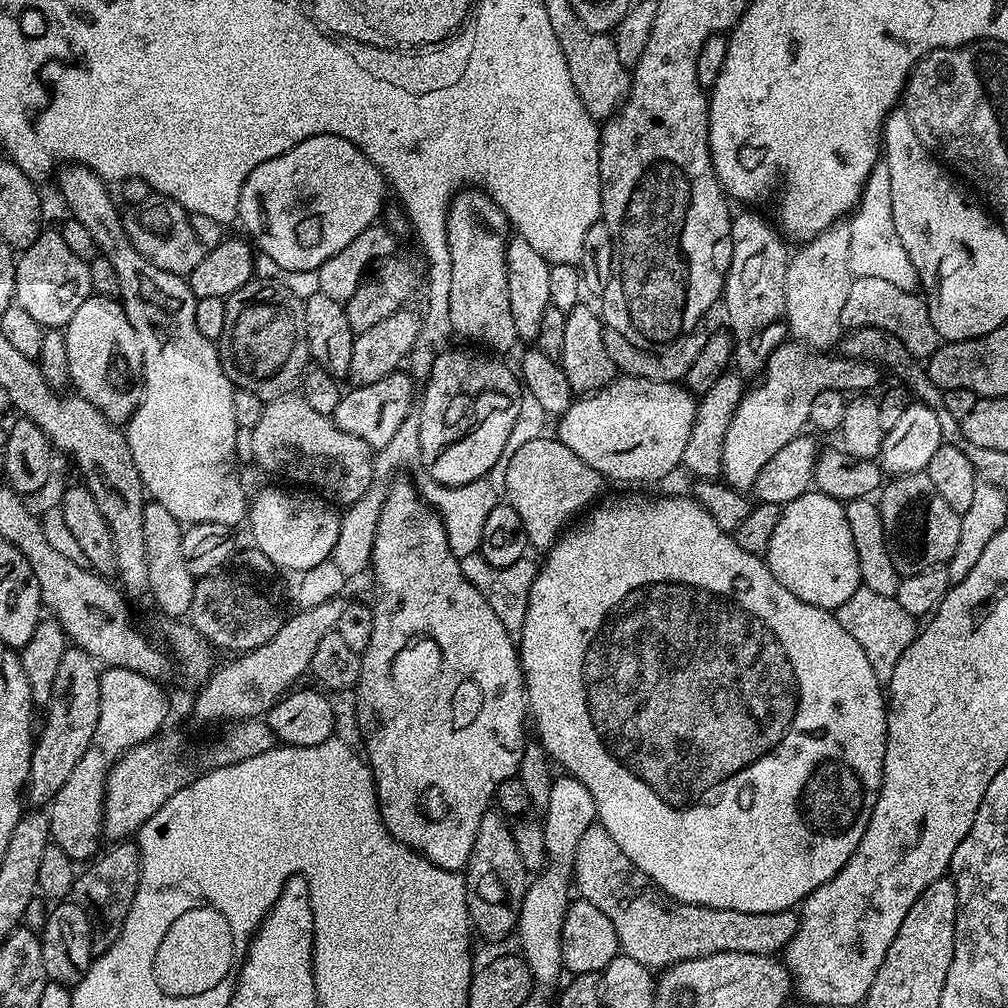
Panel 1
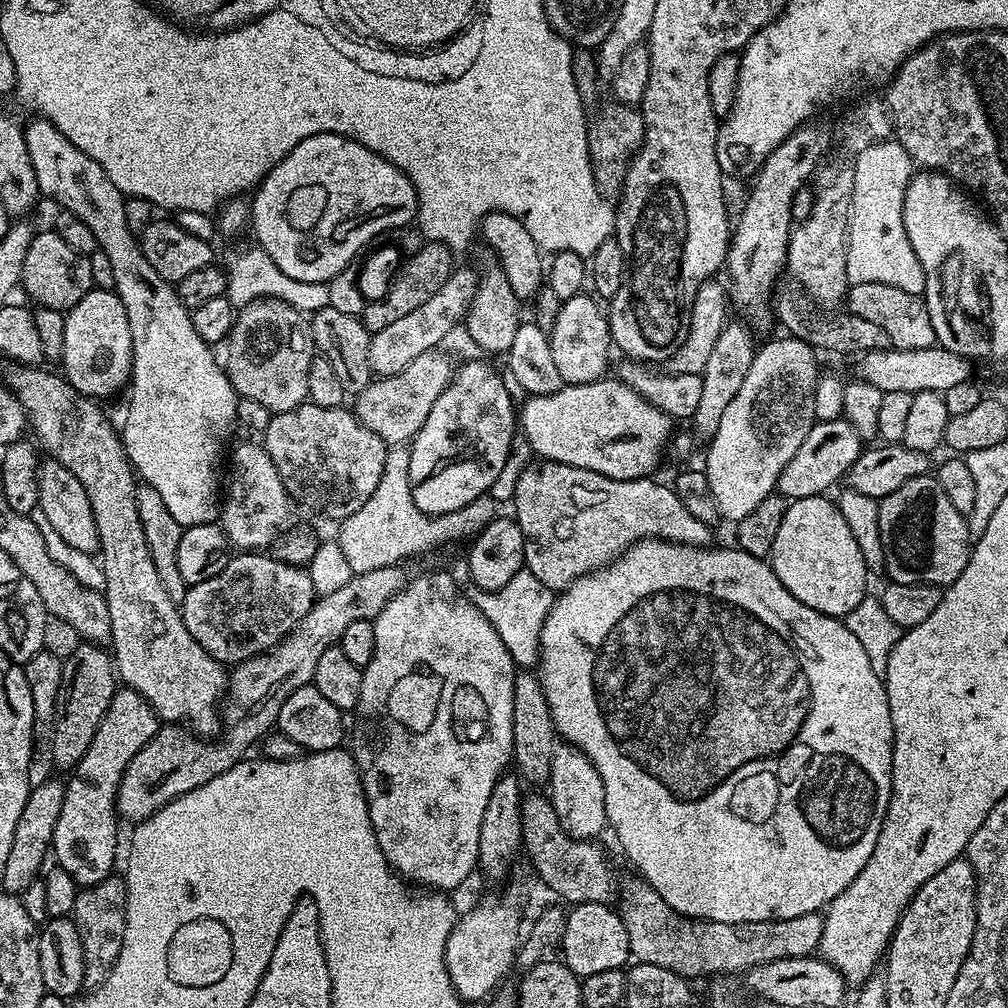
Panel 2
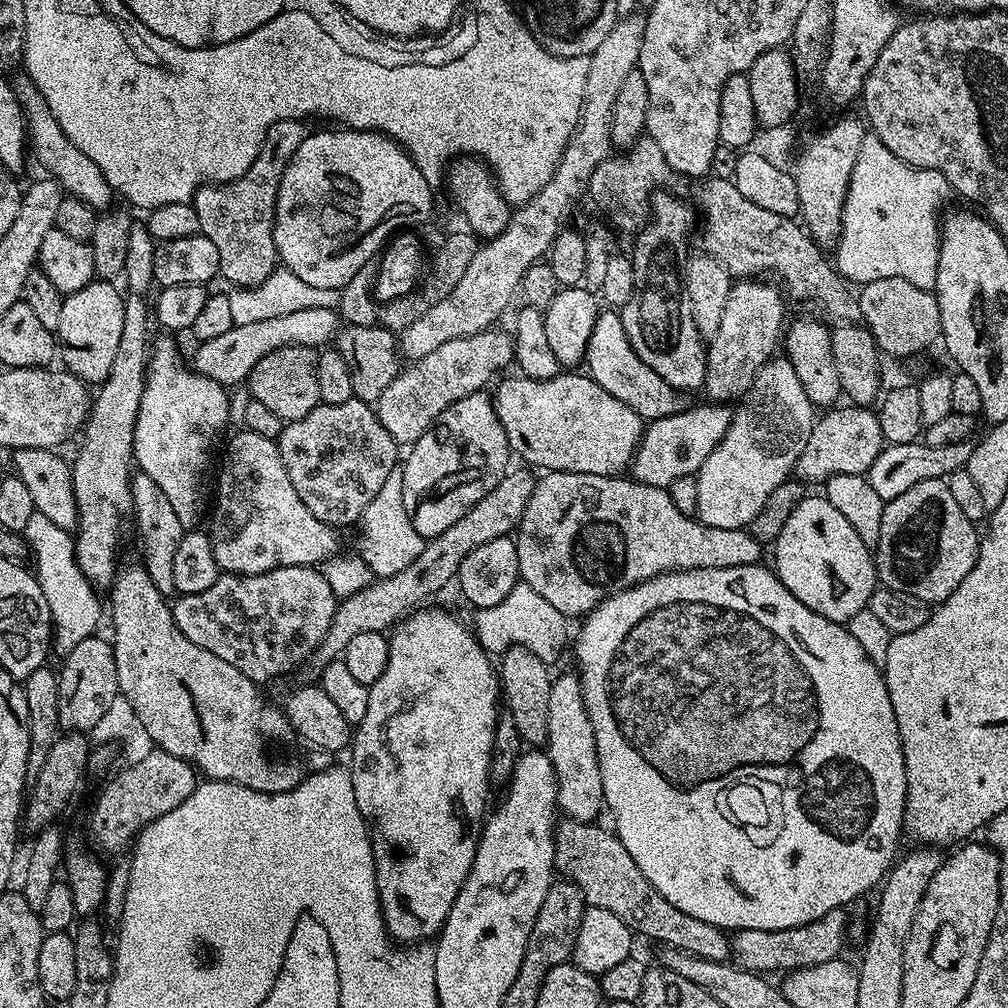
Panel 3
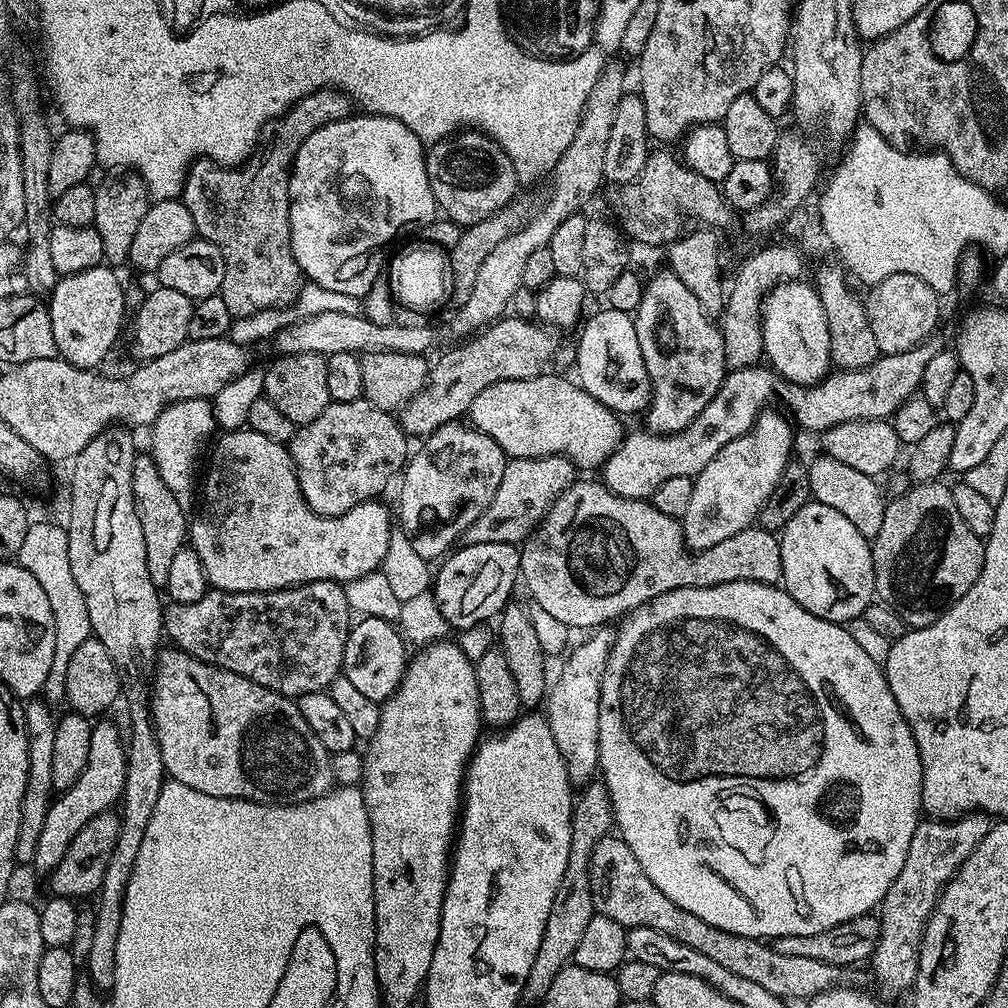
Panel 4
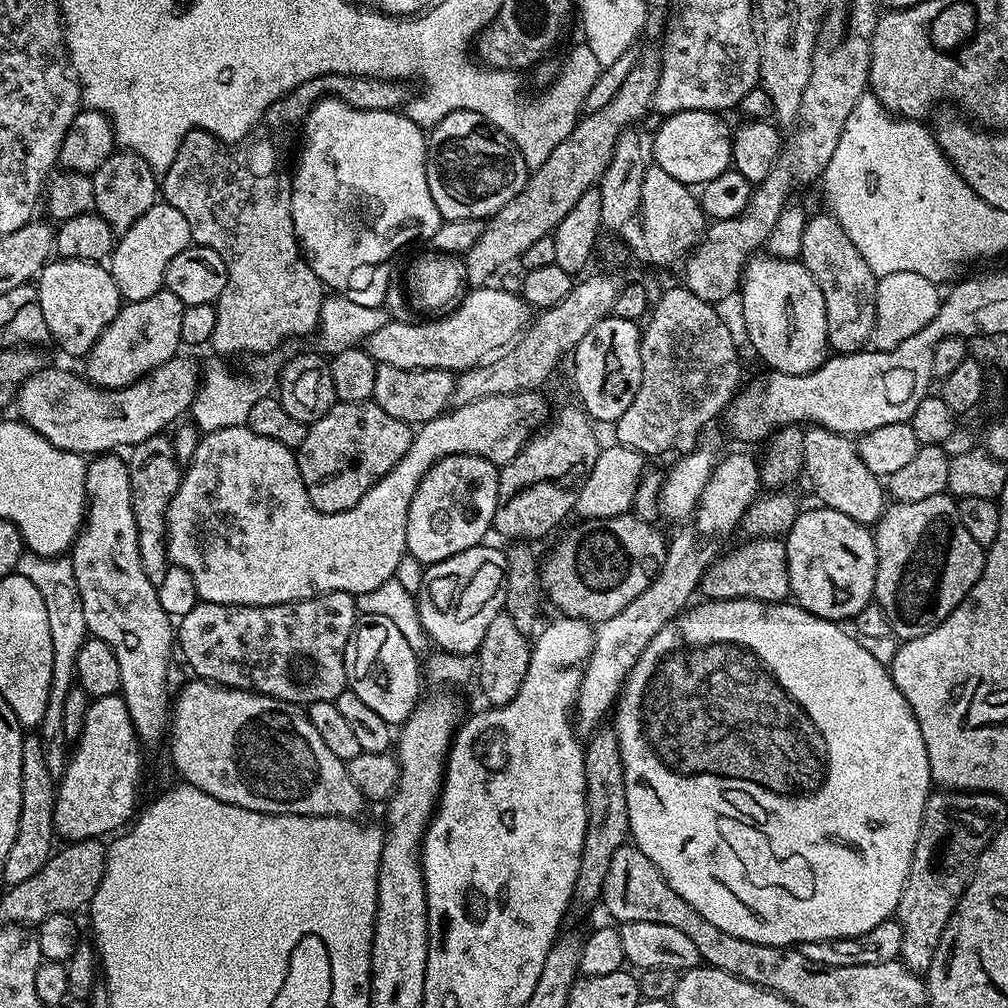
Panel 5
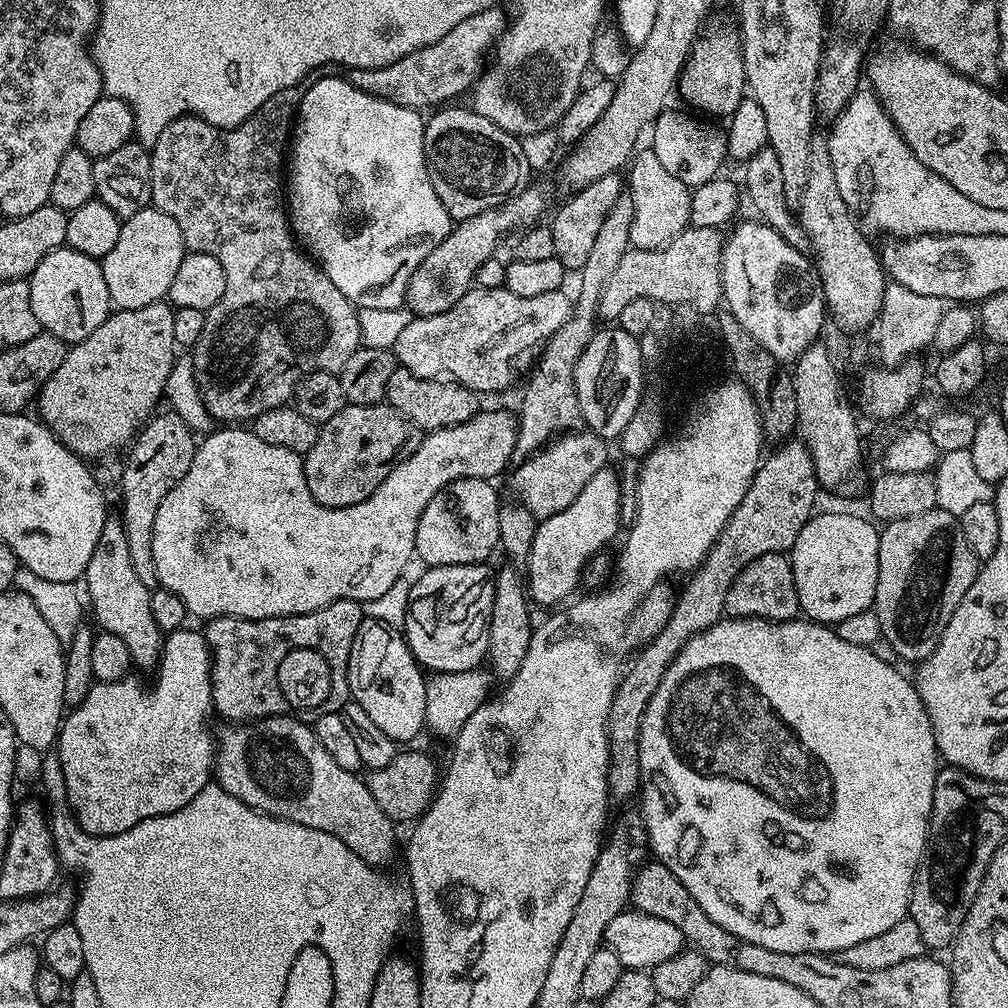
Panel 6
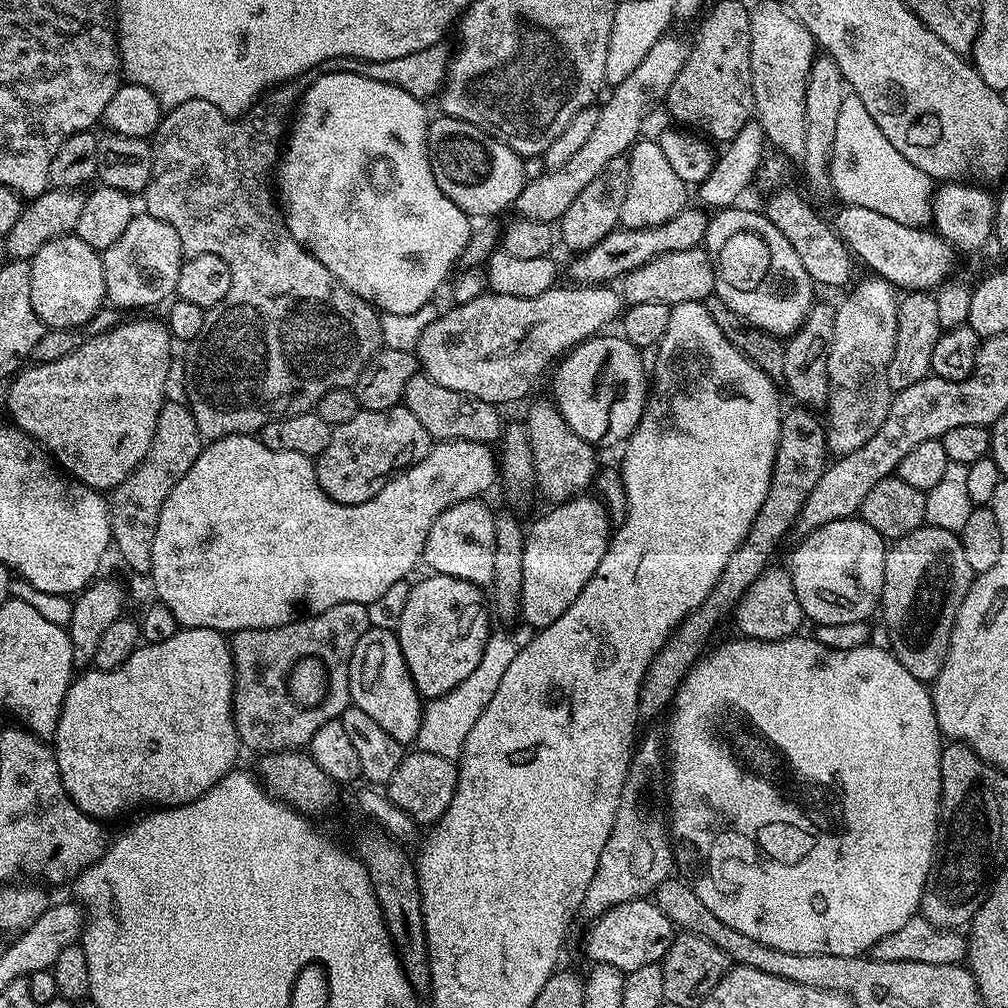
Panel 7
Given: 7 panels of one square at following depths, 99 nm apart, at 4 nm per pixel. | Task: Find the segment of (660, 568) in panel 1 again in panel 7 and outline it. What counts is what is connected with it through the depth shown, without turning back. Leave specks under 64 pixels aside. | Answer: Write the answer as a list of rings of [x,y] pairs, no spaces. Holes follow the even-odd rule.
[[[797,634],[787,636],[785,640],[750,640],[735,638],[713,647],[707,654],[693,664],[692,669],[676,691],[676,698],[670,705],[672,717],[668,720],[668,740],[666,736],[666,752],[670,757],[670,787],[666,792],[666,800],[670,805],[670,835],[674,841],[674,860],[685,872],[683,875],[690,881],[693,890],[702,898],[706,910],[722,918],[726,926],[734,926],[741,934],[747,934],[766,946],[774,946],[774,950],[790,950],[790,954],[834,954],[835,956],[858,956],[867,953],[878,942],[878,938],[886,938],[886,934],[894,934],[911,916],[917,915],[924,883],[928,871],[932,868],[932,856],[936,852],[936,829],[940,822],[940,753],[942,751],[942,733],[932,705],[931,691],[925,681],[914,678],[902,662],[886,648],[866,647],[858,650],[830,650],[830,646],[822,646],[811,635]]]

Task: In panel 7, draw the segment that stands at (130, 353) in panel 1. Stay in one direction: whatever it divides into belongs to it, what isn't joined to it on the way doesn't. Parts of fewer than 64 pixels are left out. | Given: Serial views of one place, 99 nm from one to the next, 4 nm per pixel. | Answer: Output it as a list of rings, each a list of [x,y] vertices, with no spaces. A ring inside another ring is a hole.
[[[75,234],[59,236],[50,242],[46,242],[46,246],[42,246],[42,250],[36,252],[30,263],[32,266],[30,302],[34,306],[34,314],[38,314],[38,318],[49,329],[83,329],[90,322],[90,318],[94,318],[94,314],[98,314],[98,310],[105,307],[106,282],[104,281],[104,262],[101,253],[90,246],[86,246],[86,242],[79,240]]]

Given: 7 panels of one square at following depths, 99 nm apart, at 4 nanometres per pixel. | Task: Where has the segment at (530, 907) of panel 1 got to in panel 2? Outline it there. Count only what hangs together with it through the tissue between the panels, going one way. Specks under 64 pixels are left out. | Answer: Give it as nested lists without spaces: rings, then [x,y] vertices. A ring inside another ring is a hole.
[[[557,743],[554,758],[550,758],[546,795],[554,806],[554,814],[558,816],[562,830],[566,830],[566,834],[570,834],[575,840],[592,840],[606,828],[608,815],[602,778],[598,778],[598,770],[594,770],[586,754],[579,752],[573,744]]]

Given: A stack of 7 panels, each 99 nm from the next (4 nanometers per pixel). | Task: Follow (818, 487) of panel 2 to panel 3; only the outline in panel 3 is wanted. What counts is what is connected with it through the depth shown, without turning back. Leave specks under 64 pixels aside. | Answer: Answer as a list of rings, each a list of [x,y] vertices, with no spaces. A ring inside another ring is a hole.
[[[833,406],[823,413],[824,416],[820,421],[811,425],[808,441],[806,442],[806,450],[802,450],[802,454],[798,458],[794,472],[801,481],[817,480],[823,482],[829,480],[834,474],[858,474],[865,475],[870,470],[870,466],[874,466],[874,458],[878,458],[878,454],[886,447],[884,443],[884,435],[882,434],[882,426],[878,426],[878,418],[876,412],[868,406],[847,406],[848,408],[840,408],[841,406]]]

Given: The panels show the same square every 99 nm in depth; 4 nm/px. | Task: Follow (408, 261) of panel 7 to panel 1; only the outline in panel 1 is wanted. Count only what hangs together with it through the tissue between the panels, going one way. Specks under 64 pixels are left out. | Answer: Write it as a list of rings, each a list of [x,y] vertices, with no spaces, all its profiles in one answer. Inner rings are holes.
[[[315,136],[298,142],[298,146],[286,150],[286,154],[278,154],[278,158],[270,158],[266,162],[262,162],[262,166],[254,166],[254,170],[250,170],[246,182],[242,182],[242,194],[238,202],[238,210],[240,211],[238,220],[239,223],[244,223],[245,230],[249,232],[247,235],[250,237],[251,243],[261,253],[272,258],[285,273],[316,271],[322,266],[322,262],[326,262],[328,258],[334,258],[334,254],[338,254],[340,250],[346,250],[346,246],[350,246],[350,242],[354,242],[354,238],[358,238],[358,234],[362,234],[362,230],[373,227],[379,221],[376,219],[379,218],[380,211],[384,208],[384,188],[386,192],[386,181],[383,174],[378,170],[378,166],[374,166],[374,162],[370,162],[370,158],[366,158],[366,154],[362,150],[358,150],[358,146],[346,142],[346,138]]]

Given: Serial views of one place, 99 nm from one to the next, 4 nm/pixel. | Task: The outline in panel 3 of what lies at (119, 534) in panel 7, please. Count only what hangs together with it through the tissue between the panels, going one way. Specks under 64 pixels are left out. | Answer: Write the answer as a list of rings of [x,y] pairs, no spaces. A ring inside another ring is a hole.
[[[141,470],[132,477],[132,516],[134,528],[136,524],[136,532],[140,535],[140,548],[144,551],[144,569],[165,598],[175,597],[177,590],[174,586],[174,553],[178,550],[178,542],[182,542],[186,529],[179,522],[173,506],[170,506],[165,491]]]

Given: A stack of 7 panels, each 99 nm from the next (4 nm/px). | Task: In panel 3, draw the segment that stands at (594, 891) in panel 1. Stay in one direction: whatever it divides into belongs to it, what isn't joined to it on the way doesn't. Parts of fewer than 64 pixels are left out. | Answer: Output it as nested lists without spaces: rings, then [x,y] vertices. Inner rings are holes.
[[[842,908],[830,910],[820,920],[810,922],[806,926],[798,926],[790,930],[746,930],[739,929],[730,940],[730,956],[739,967],[746,972],[755,972],[757,974],[769,974],[768,972],[780,972],[787,974],[805,968],[806,966],[822,966],[822,962],[830,962],[841,955],[844,948],[844,935],[848,932],[848,915],[849,913]]]

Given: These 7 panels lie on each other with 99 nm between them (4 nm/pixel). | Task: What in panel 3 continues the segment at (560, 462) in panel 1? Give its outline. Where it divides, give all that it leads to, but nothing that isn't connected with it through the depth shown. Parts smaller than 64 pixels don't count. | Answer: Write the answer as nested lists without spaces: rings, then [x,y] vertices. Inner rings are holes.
[[[545,471],[537,479],[534,490],[530,494],[530,502],[526,502],[526,510],[522,514],[515,533],[516,553],[518,554],[519,579],[527,583],[537,594],[542,594],[555,610],[561,612],[567,618],[583,617],[585,614],[597,608],[607,596],[612,596],[615,592],[624,592],[634,584],[641,584],[644,580],[649,580],[659,576],[662,572],[681,572],[682,570],[694,570],[695,568],[721,568],[722,566],[750,566],[761,563],[762,546],[744,528],[719,528],[718,526],[706,526],[696,516],[687,516],[674,506],[667,488],[658,486],[646,486],[638,481],[625,478],[623,475],[599,476],[598,474],[578,474],[577,472],[550,472]]]

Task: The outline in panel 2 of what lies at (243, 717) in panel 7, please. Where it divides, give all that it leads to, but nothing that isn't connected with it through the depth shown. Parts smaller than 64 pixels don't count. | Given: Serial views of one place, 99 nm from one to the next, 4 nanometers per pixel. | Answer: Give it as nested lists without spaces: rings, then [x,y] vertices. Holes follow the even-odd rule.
[[[244,550],[233,555],[228,565],[219,574],[214,574],[214,578],[206,578],[206,582],[191,585],[185,591],[183,600],[179,601],[178,607],[186,630],[190,630],[195,640],[221,664],[235,666],[249,660],[251,656],[272,651],[299,626],[306,614],[310,614],[317,599],[318,595],[307,567],[288,564],[277,559],[275,555],[265,554],[260,550]]]

